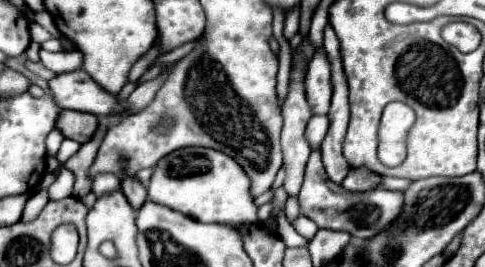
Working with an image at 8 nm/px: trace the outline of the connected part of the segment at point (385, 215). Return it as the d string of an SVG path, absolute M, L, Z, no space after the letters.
M312 153L306 165L306 175L298 195L298 203L300 203L300 215L312 219L320 229L348 231L352 237L366 241L366 237L374 237L378 229L386 229L386 225L390 225L390 217L394 217L398 209L402 209L402 193L388 191L382 187L364 193L344 191L326 175L320 153Z

